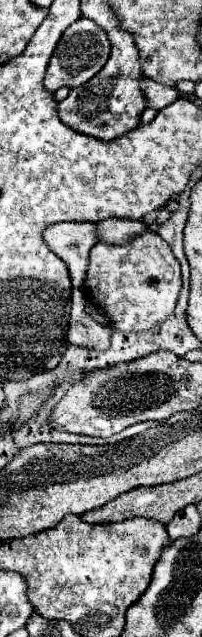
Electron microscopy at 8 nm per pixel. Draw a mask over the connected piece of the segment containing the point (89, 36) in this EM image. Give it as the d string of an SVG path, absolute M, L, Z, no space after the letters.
M80 18L66 28L60 42L56 44L54 56L50 58L48 68L46 68L44 88L50 90L50 92L56 92L58 88L64 88L64 86L66 88L76 88L76 86L88 82L92 76L96 76L104 68L108 56L110 56L108 34L96 22Z

